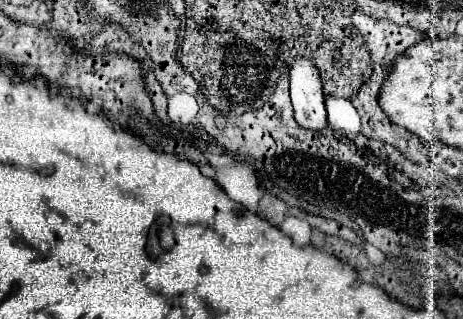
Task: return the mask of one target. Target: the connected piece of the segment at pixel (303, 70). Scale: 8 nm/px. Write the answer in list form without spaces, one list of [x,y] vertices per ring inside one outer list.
[[[297,58],[291,66],[291,100],[295,108],[295,120],[307,130],[327,128],[325,94],[317,68],[307,58]]]

